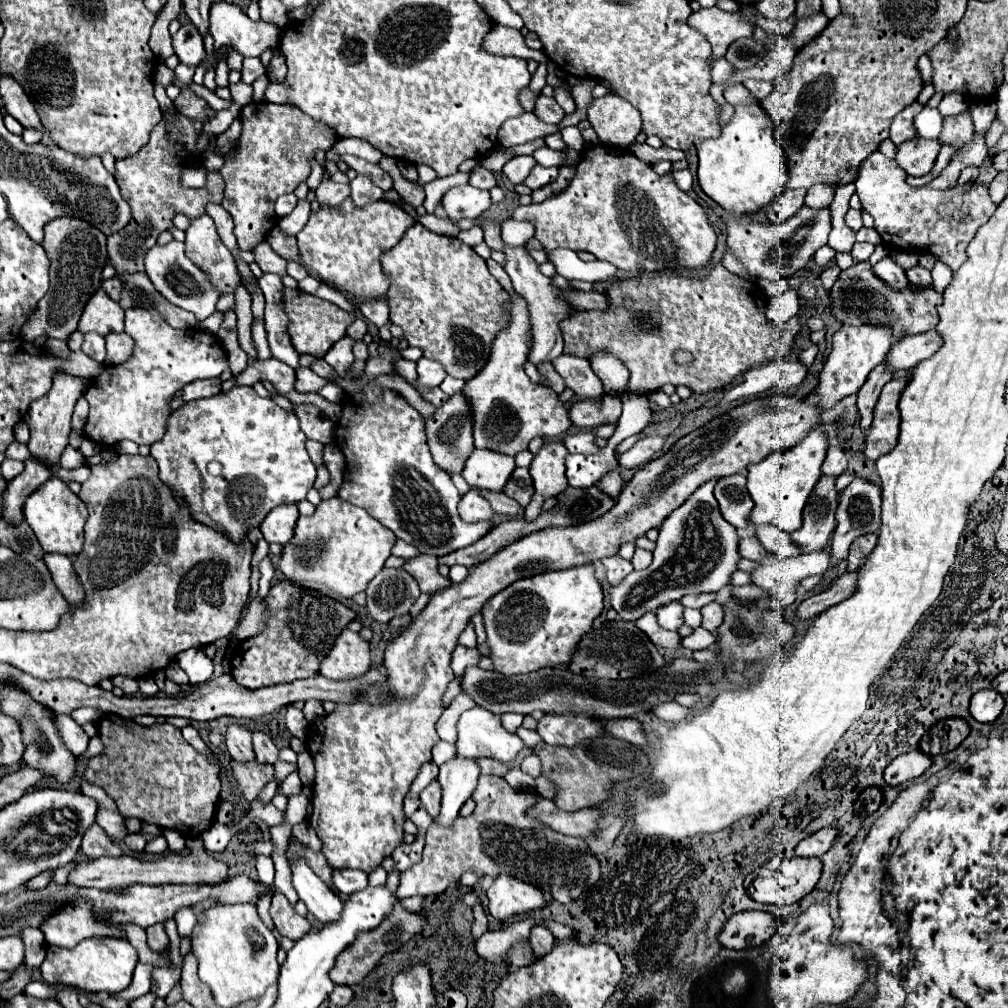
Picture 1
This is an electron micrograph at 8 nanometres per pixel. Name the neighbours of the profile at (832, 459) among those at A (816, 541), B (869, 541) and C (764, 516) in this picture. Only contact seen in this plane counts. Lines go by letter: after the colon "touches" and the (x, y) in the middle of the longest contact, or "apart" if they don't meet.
A: touches (829, 476)
B: apart
C: touches (825, 459)

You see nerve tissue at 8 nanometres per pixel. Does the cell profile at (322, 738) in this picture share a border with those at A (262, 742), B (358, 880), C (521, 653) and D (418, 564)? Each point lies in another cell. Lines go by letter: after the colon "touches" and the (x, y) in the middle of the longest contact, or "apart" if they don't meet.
A: apart
B: touches (355, 868)
C: touches (532, 575)
D: touches (441, 588)

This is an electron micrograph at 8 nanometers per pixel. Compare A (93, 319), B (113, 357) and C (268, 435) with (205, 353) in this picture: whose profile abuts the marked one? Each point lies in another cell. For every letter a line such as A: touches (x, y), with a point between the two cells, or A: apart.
A: touches (124, 320)
B: touches (132, 351)
C: touches (164, 430)

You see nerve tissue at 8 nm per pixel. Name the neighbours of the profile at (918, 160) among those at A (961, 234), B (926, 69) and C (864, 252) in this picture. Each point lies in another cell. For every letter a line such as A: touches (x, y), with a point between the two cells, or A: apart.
A: touches (901, 167)
B: apart
C: apart

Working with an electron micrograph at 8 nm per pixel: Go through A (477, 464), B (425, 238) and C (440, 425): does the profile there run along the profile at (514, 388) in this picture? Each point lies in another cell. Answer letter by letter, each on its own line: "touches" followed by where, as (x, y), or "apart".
A: touches (495, 450)
B: touches (488, 354)
C: touches (474, 416)

